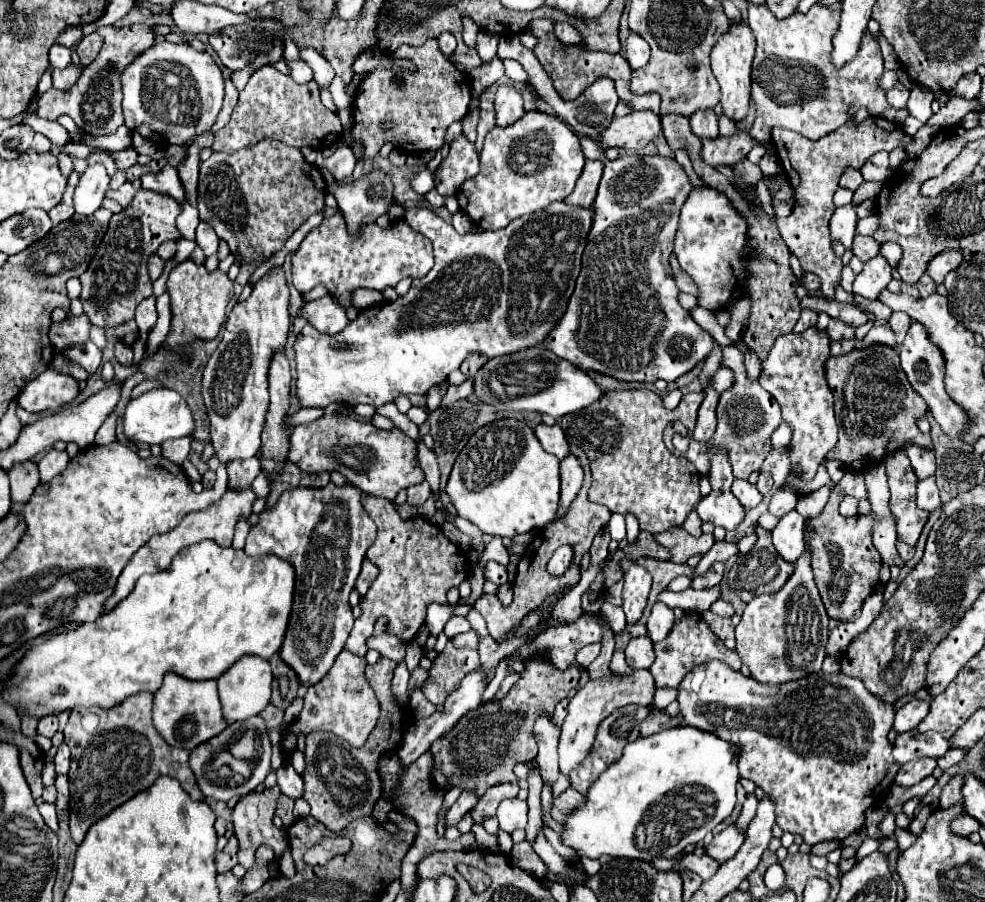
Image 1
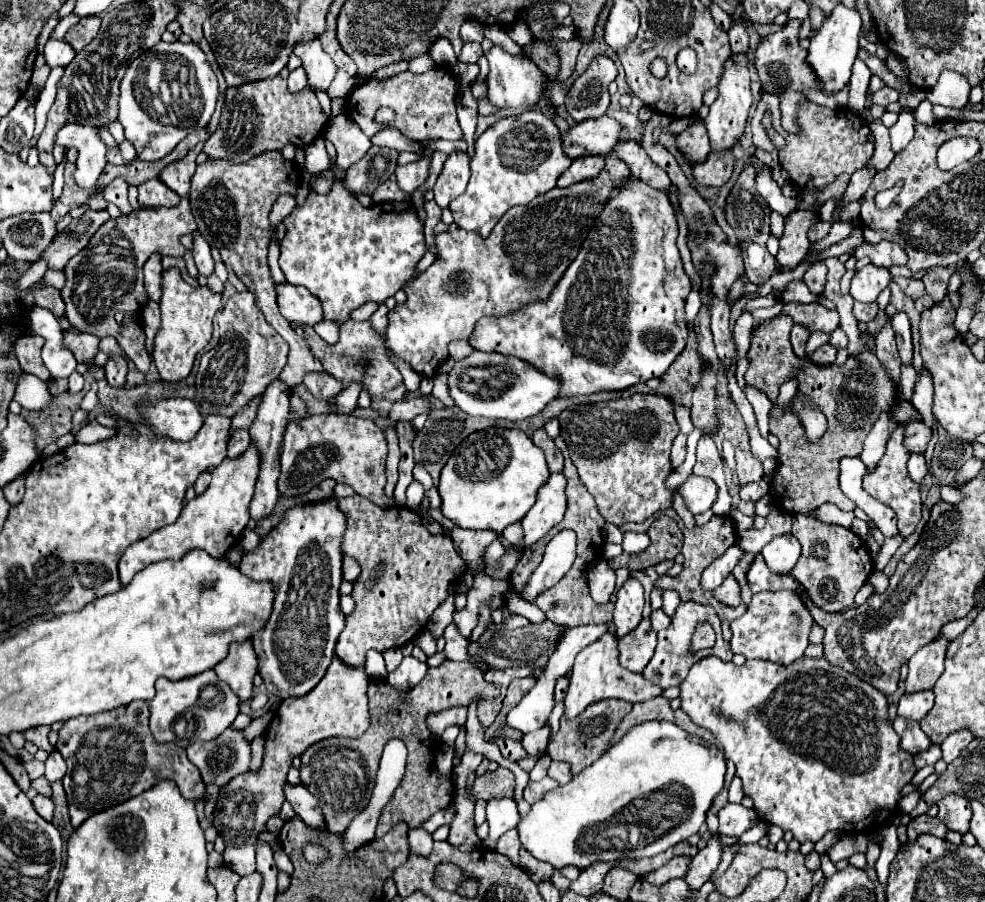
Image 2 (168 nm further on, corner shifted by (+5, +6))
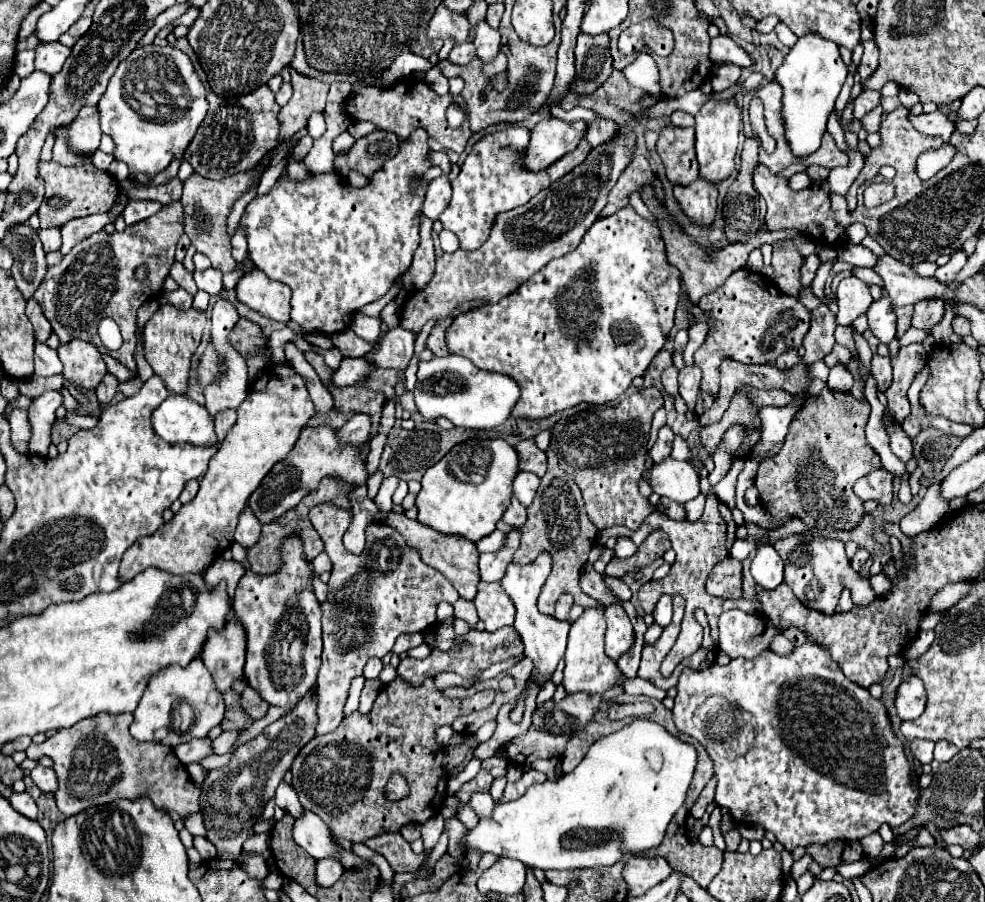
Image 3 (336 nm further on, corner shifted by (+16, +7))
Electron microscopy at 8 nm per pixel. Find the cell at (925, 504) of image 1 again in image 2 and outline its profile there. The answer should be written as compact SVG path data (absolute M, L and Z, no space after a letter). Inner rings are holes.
M917 452L911 454L907 468L909 468L909 476L911 476L917 484L927 476L927 464L925 464L923 454L917 454Z

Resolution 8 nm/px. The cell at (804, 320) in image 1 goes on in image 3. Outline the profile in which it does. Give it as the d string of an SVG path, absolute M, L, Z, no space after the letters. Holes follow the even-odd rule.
M786 349L784 353L780 353L780 355L776 357L776 365L778 365L780 369L790 369L790 367L796 365L798 361L800 361L800 355L798 355L796 349Z

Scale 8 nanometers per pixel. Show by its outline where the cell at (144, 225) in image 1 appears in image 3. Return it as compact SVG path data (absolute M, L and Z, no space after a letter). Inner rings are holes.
M175 201L168 203L168 207L162 207L152 219L126 227L122 233L114 231L108 235L102 231L86 237L70 253L66 253L58 265L50 267L34 297L42 305L42 311L52 323L52 329L60 341L68 343L74 337L90 341L102 349L102 353L112 355L136 375L138 367L132 357L136 345L136 313L144 301L162 291L162 281L174 263L176 241L182 233L182 205L180 201ZM142 263L150 265L150 275L146 281L138 281L134 277L136 267ZM102 317L112 317L118 323L124 337L122 349L108 351L102 345L98 337L98 323Z

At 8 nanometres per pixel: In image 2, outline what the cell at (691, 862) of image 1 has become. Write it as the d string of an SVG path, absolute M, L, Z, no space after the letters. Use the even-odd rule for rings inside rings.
M675 856L667 864L663 864L661 868L649 872L645 878L653 886L661 886L661 884L665 884L665 882L669 882L673 878L683 878L683 872L687 872L689 862L691 862L689 856Z

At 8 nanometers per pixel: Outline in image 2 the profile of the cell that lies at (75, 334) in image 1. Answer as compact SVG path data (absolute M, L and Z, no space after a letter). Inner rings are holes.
M75 328L65 332L65 344L73 352L77 362L85 362L85 364L93 364L93 358L99 352L99 338L91 334L75 332Z

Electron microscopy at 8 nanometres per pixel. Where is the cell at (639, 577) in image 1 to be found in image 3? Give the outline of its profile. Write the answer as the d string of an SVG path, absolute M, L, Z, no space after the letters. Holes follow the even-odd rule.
M612 603L604 607L604 617L608 623L606 629L606 655L610 659L618 659L622 653L630 649L634 643L634 631L632 623L620 603Z

